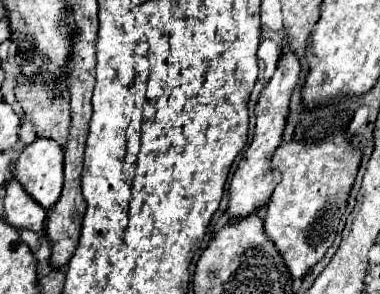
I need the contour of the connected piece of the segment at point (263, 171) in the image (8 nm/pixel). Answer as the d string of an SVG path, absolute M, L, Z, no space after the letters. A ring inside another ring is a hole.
M285 51L277 63L277 69L275 69L271 81L267 83L267 87L259 95L259 101L255 107L257 123L255 123L255 131L253 131L253 141L245 149L245 153L239 161L239 167L233 175L231 187L229 187L229 209L227 209L227 213L231 219L247 217L249 213L253 213L261 205L265 205L267 199L271 197L277 181L279 181L279 173L271 167L271 157L273 157L277 145L281 143L287 113L289 113L289 99L291 99L293 89L299 83L299 73L301 73L301 63L299 63L297 55L293 51Z

